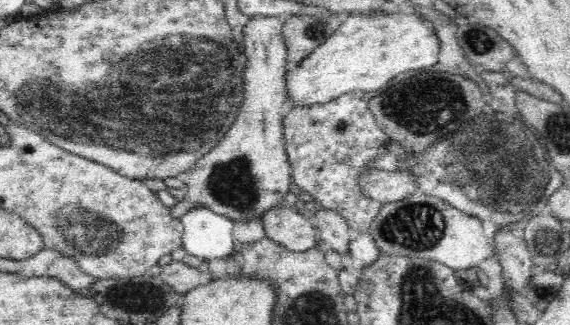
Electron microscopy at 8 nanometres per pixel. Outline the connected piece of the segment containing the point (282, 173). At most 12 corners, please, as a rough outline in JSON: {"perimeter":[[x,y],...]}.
{"perimeter":[[283,18],[243,28],[243,101],[171,206],[232,222],[285,205]]}

